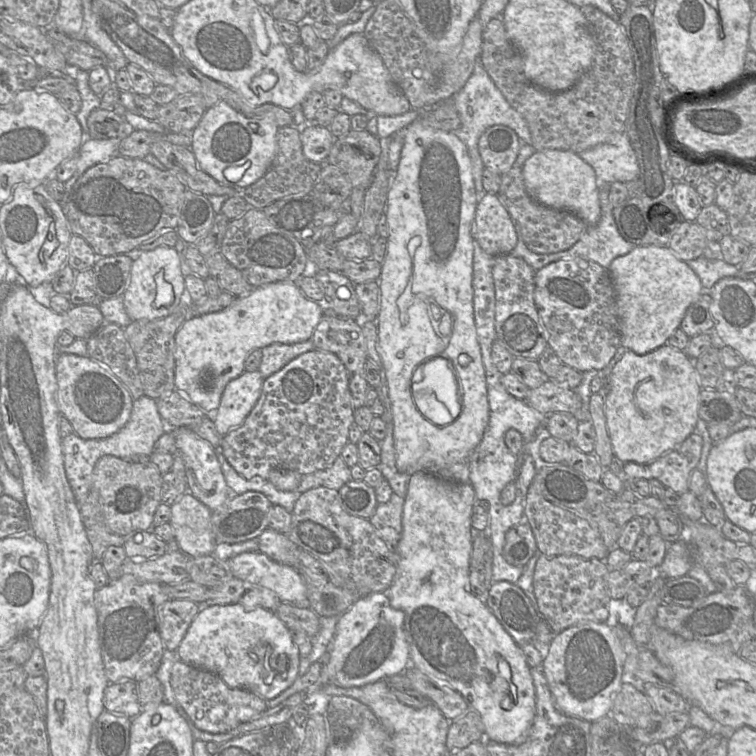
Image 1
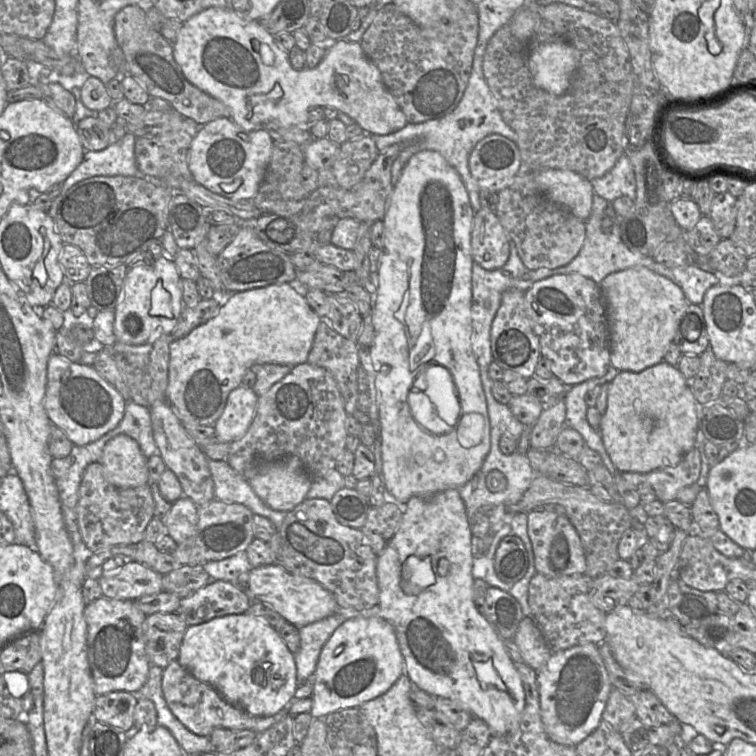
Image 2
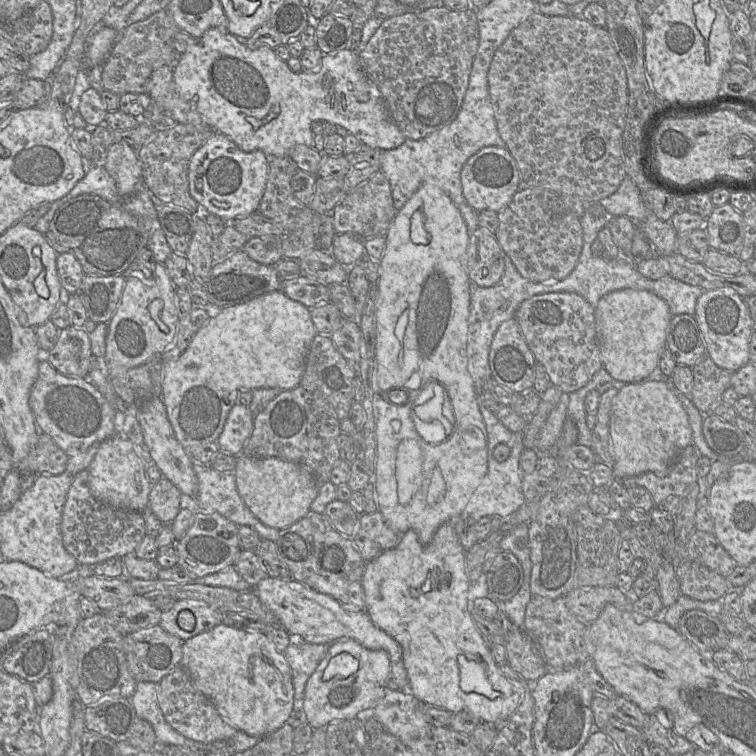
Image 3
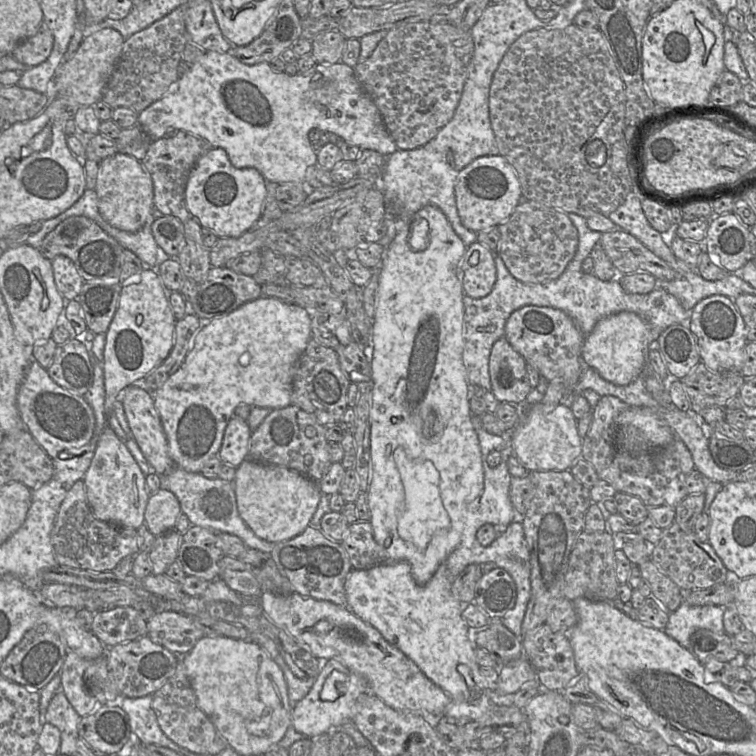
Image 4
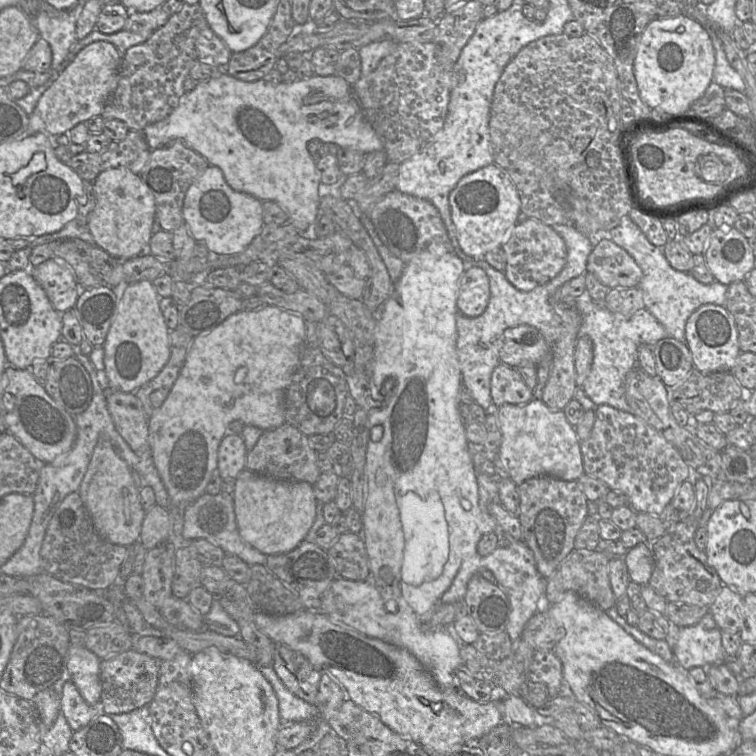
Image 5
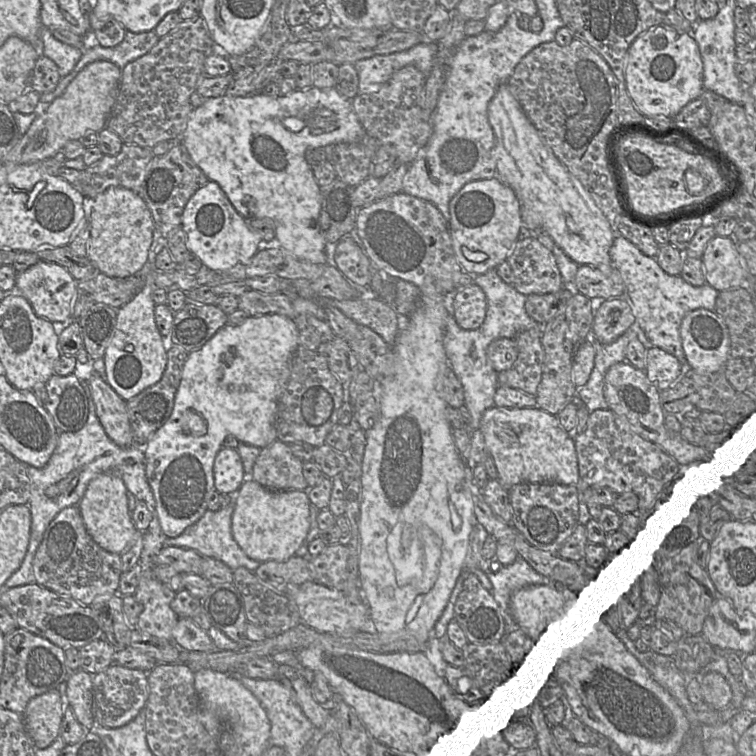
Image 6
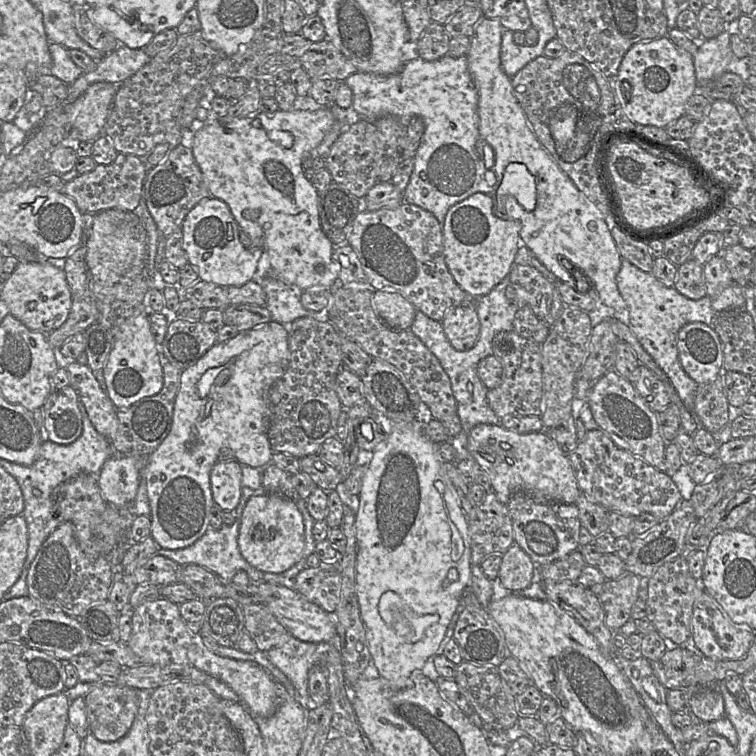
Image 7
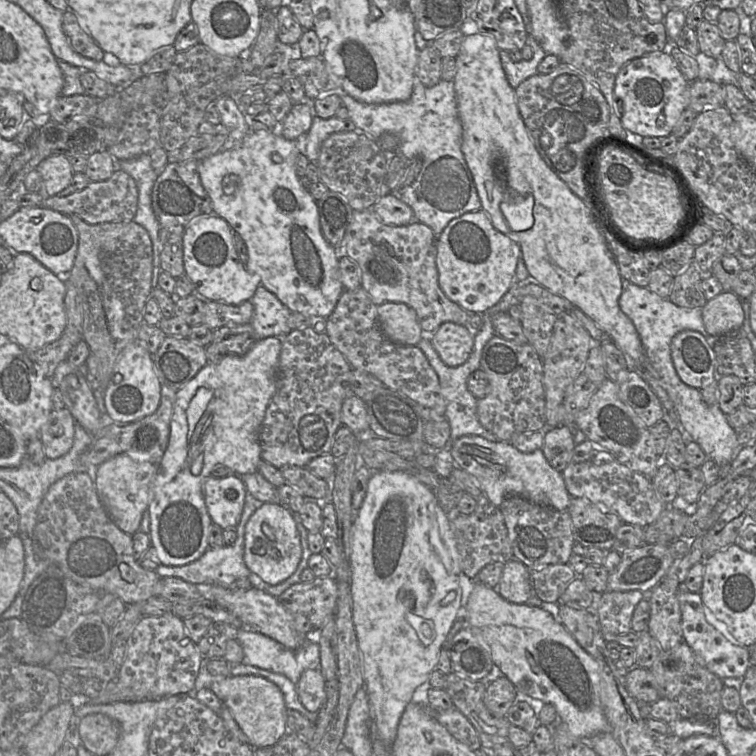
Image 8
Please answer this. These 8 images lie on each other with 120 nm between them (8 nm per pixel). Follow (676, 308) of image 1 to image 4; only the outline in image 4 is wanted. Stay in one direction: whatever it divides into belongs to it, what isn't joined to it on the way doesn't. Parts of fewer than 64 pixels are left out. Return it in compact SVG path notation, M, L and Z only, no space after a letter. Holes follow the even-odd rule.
M622 311L600 319L585 337L582 358L605 380L616 385L627 385L642 371L650 350L658 350L658 339L650 344L647 323L633 312Z

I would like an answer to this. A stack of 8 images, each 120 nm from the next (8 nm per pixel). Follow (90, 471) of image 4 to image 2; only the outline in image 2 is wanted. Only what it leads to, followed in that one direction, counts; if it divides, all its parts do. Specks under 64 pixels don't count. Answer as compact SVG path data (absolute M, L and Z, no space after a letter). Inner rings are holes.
M120 434L104 447L99 460L105 479L118 488L134 488L148 483L147 459L138 443Z

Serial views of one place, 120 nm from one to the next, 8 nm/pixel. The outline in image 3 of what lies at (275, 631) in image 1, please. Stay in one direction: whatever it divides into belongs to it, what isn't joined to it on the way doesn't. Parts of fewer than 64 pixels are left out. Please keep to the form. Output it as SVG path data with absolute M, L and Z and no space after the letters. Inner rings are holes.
M220 623L214 628L199 633L182 643L182 658L180 666L186 670L195 687L212 701L221 717L238 731L243 731L248 735L262 738L274 732L287 723L287 720L293 711L294 687L292 683L290 667L284 655L276 650L273 642L268 639L262 632L247 632Z

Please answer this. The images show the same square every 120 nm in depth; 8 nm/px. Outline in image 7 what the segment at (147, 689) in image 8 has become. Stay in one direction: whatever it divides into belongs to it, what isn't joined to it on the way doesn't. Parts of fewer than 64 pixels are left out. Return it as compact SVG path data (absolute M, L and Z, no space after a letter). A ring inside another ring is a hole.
M159 598L144 602L134 609L132 616L132 632L128 646L142 664L170 665L189 663L187 655L194 642L187 626L181 617L179 605Z

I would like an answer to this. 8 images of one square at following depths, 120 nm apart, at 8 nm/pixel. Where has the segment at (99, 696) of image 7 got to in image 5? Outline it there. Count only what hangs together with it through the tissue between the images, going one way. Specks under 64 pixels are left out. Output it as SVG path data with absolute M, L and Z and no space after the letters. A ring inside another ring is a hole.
M129 649L112 658L101 661L100 680L101 712L108 715L128 713L143 706L149 706L158 686L160 662L154 658Z

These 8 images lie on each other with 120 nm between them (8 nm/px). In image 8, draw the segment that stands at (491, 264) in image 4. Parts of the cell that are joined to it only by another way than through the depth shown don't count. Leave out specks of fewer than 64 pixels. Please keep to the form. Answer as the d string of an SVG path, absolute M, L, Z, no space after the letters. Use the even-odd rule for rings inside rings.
M452 322L441 324L429 338L440 359L449 367L465 363L474 345L472 331Z

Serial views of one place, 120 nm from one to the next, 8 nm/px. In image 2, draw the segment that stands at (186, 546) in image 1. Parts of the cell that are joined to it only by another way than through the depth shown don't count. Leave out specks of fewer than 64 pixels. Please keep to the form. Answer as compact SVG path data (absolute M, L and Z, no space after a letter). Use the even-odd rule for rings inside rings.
M181 497L172 504L162 519L168 534L176 544L194 535L198 522L198 506L189 498Z

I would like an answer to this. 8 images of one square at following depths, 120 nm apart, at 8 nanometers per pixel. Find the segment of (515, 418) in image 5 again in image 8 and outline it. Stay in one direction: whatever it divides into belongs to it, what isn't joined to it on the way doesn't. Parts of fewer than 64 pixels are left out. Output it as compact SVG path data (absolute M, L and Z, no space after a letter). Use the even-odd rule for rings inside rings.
M462 436L453 444L451 455L456 468L474 476L488 500L499 507L508 496L521 496L527 500L555 510L567 510L571 501L563 476L552 468L542 449L522 453L510 442L490 441L481 436Z

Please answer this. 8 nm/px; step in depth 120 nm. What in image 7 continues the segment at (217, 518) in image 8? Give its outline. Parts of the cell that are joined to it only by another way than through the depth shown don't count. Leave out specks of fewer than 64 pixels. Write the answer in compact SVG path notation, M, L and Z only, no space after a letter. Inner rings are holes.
M237 460L216 462L210 472L212 497L223 511L236 509L242 494L242 467Z

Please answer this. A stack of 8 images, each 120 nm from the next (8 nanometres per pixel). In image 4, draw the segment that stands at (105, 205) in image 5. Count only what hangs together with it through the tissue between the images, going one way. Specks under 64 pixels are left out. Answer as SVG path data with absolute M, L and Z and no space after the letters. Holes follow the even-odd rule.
M117 152L105 158L99 166L95 191L102 218L111 226L125 232L139 231L153 215L153 183L143 162Z

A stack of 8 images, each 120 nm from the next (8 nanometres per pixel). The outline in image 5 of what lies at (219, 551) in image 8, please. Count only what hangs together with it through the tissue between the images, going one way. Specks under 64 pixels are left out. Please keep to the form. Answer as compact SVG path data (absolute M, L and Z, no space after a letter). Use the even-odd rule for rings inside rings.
M221 491L216 495L210 495L205 492L195 501L183 507L182 512L184 516L181 534L182 542L205 539L220 547L226 554L239 557L248 565L265 565L268 556L245 542L239 534L234 512L233 495L225 491Z

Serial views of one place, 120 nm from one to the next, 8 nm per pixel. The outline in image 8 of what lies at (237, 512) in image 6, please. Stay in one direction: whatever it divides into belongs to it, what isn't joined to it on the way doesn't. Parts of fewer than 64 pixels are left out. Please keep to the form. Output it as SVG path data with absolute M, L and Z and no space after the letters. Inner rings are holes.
M264 502L245 526L244 562L264 582L277 585L289 578L301 559L300 534L290 510L279 502Z

